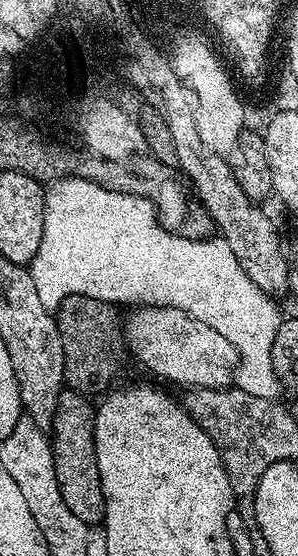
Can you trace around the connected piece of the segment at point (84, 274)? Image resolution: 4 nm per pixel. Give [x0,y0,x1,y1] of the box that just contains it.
[30,180,282,336]

